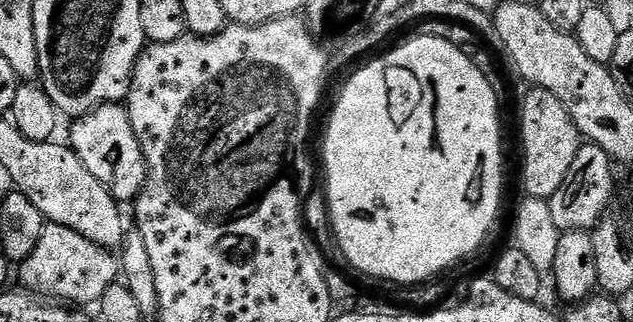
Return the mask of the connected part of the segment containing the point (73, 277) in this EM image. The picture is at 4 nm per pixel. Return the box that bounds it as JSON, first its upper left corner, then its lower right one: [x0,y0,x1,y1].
[18,223,120,305]

